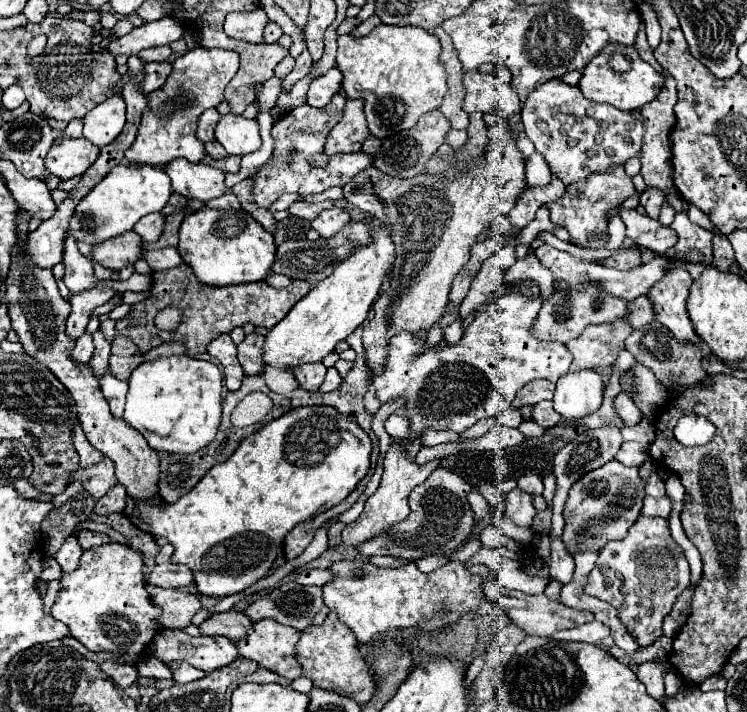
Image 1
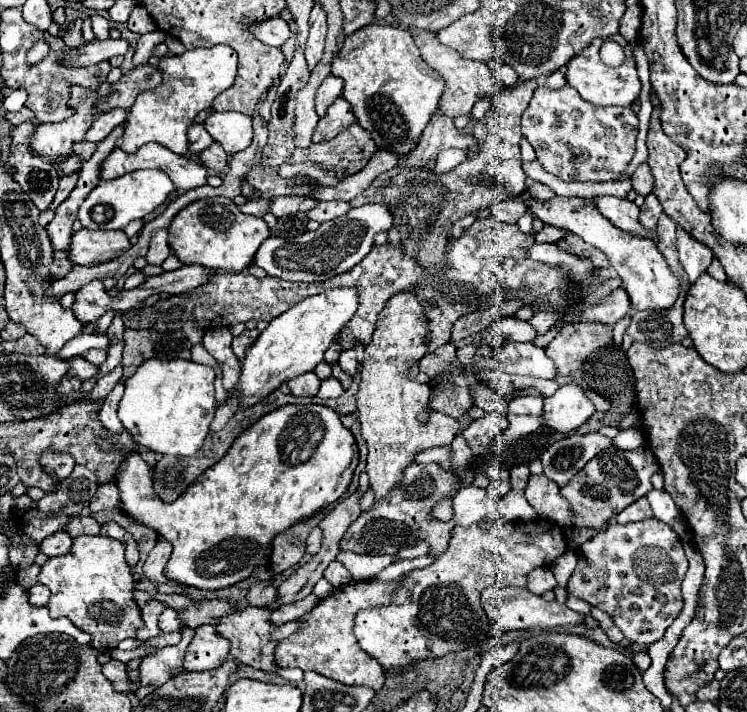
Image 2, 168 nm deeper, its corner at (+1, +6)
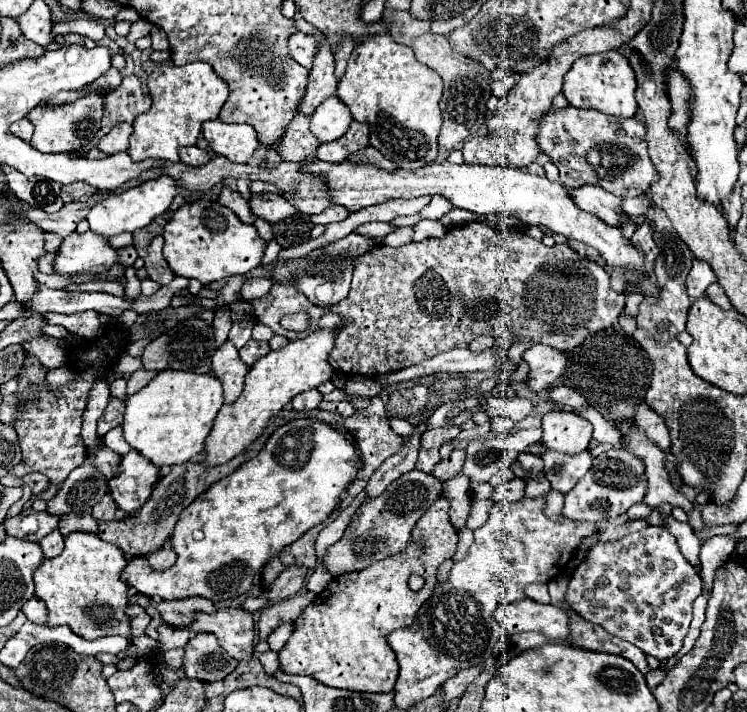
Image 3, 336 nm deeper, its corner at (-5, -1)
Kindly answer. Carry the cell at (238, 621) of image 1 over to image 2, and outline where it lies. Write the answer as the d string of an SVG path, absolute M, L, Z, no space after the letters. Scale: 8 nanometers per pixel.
M211 599L211 601L201 601L197 607L179 611L179 617L183 619L183 625L197 629L199 625L207 623L207 625L217 625L221 617L225 617L227 613L233 613L237 607L233 603L227 601L219 601L219 599Z

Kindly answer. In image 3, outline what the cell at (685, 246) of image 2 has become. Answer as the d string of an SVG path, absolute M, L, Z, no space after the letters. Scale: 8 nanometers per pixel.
M693 260L693 268L685 280L685 288L687 288L687 294L691 300L697 300L705 294L707 286L715 282L715 276L713 276L713 270L709 268L709 264L701 262L701 260Z

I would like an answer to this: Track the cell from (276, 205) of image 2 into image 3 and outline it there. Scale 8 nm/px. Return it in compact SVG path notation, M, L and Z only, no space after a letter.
M271 192L251 194L249 208L251 208L253 216L261 216L263 220L269 220L271 224L297 214L297 210L291 204L287 204L287 200L283 196L271 194Z

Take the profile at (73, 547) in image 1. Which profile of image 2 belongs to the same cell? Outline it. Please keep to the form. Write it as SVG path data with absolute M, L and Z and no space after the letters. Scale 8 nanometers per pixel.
M59 531L59 533L51 535L51 537L47 537L47 539L39 545L39 549L41 549L45 555L49 555L49 557L59 557L59 555L67 555L67 553L71 551L71 545L73 545L71 535L65 533L65 531Z

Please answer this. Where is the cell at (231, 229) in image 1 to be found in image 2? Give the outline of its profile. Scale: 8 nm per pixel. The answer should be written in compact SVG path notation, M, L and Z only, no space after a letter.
M225 197L201 199L181 209L169 227L169 245L183 265L203 265L211 271L243 271L253 263L259 245L271 235L267 223L245 215Z

